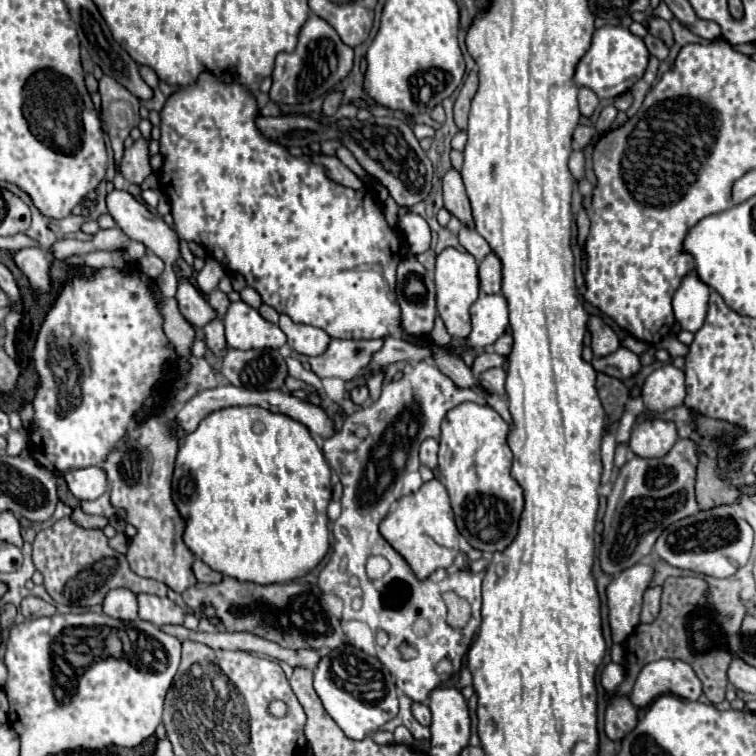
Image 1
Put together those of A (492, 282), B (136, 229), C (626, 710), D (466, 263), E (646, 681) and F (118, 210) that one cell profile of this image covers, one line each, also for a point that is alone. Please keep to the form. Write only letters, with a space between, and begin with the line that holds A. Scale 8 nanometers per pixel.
A
B F
C
D
E

